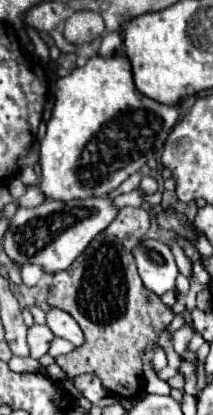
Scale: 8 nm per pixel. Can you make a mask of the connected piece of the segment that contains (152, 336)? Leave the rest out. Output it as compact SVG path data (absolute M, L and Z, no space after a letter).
M121 208L115 220L93 238L87 250L67 270L53 274L49 290L49 304L69 312L87 338L81 348L57 356L55 362L71 378L83 372L97 374L103 380L103 386L121 398L141 392L145 382L141 354L145 346L157 344L157 334L175 316L171 306L163 304L151 290L145 290L137 274L137 264L133 262L133 246L141 242L147 230L149 214L143 208Z

